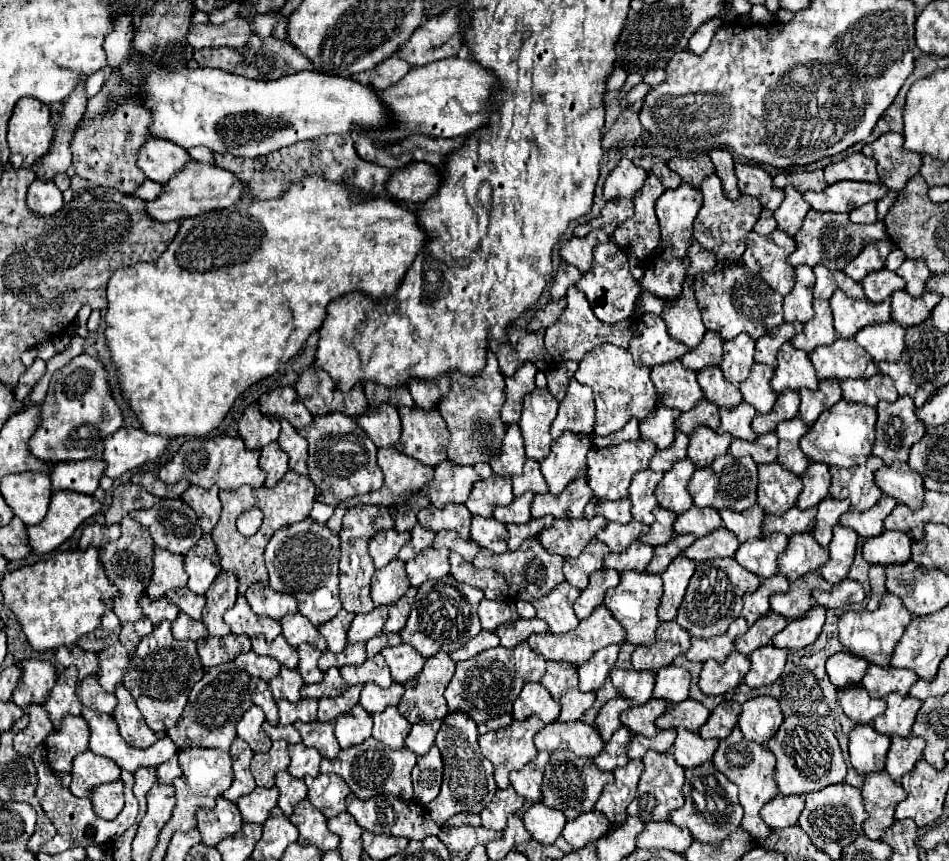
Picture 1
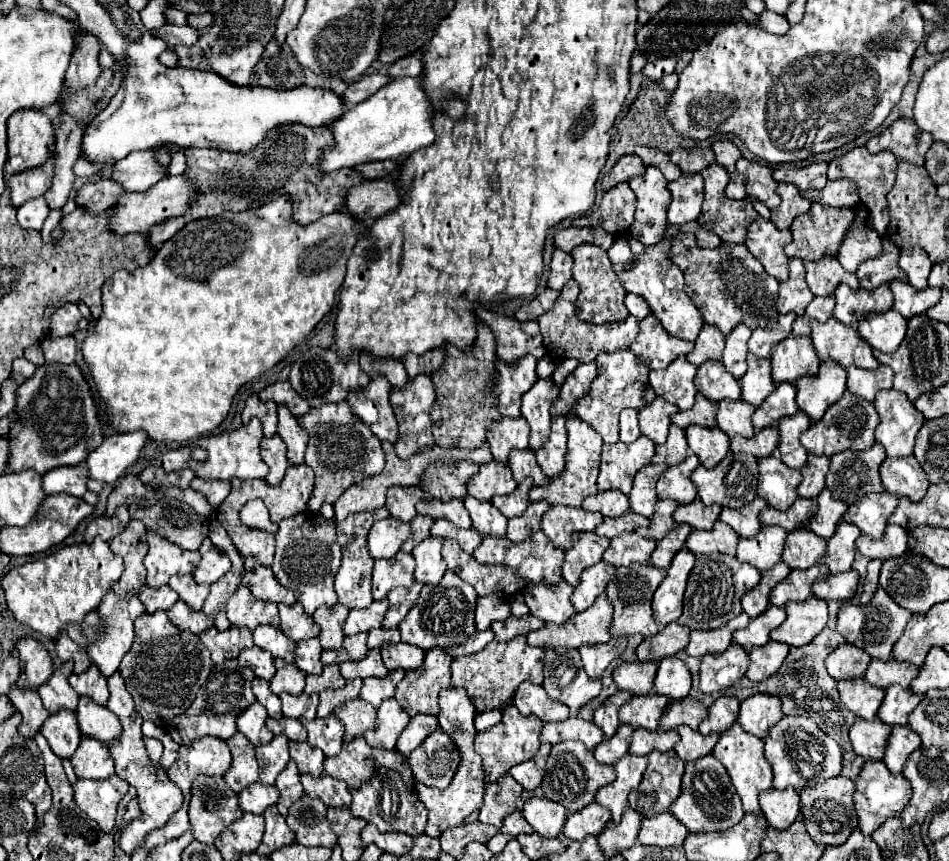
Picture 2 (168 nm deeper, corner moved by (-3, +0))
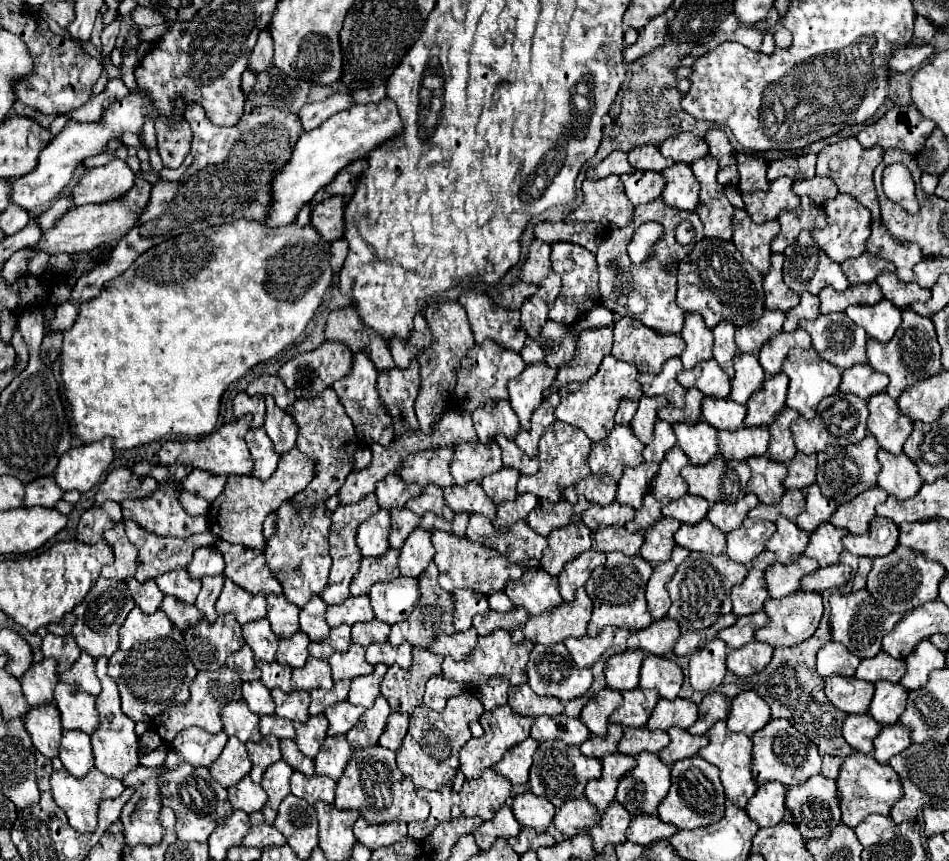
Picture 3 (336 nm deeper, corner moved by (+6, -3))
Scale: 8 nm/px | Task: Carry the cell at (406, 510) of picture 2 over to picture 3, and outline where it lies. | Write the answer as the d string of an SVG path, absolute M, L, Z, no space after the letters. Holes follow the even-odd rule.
M385 477L383 481L377 483L377 491L375 491L379 499L379 507L387 511L405 507L405 503L411 497L417 497L419 493L421 493L421 487L409 485L401 477Z

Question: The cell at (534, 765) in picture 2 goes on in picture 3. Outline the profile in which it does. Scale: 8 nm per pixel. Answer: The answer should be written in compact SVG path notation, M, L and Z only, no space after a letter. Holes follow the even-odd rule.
M533 737L521 741L505 753L505 757L495 765L495 771L507 777L513 785L525 785L529 781L529 769L533 763L533 753L537 751L537 741Z

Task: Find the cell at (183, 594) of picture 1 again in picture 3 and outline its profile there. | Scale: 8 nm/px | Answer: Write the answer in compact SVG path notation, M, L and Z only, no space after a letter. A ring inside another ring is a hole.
M175 569L175 571L163 573L155 581L157 581L159 589L165 595L173 595L179 601L185 601L189 605L195 603L197 595L201 591L201 581L199 579L191 579L185 569Z

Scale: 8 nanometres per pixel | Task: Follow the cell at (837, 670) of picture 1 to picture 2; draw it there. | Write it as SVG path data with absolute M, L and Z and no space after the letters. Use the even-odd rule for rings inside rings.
M840 644L832 654L828 654L826 670L836 682L846 678L862 678L870 660L872 658L864 650L850 644Z

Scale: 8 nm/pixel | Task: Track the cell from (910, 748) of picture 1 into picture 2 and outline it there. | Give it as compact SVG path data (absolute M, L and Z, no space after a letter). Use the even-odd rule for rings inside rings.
M894 726L892 734L888 738L888 746L884 752L884 762L886 766L894 772L900 774L906 758L920 746L918 734L908 728L908 726Z

